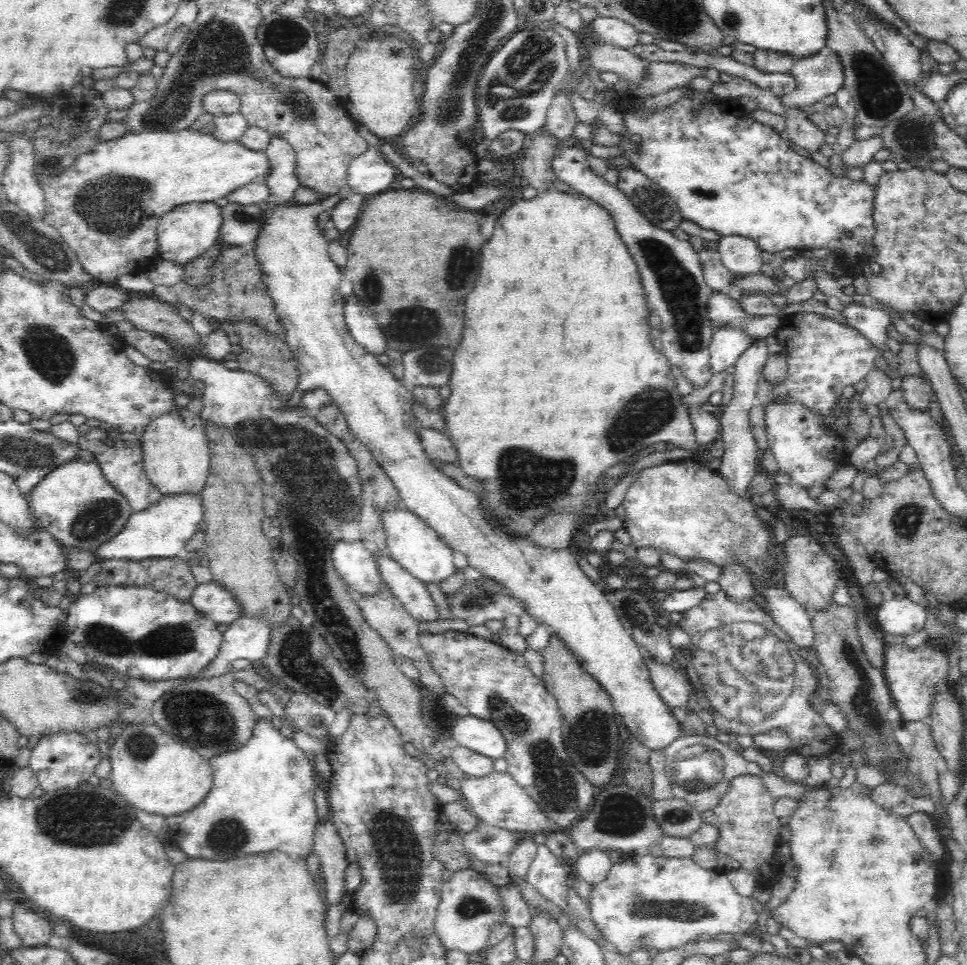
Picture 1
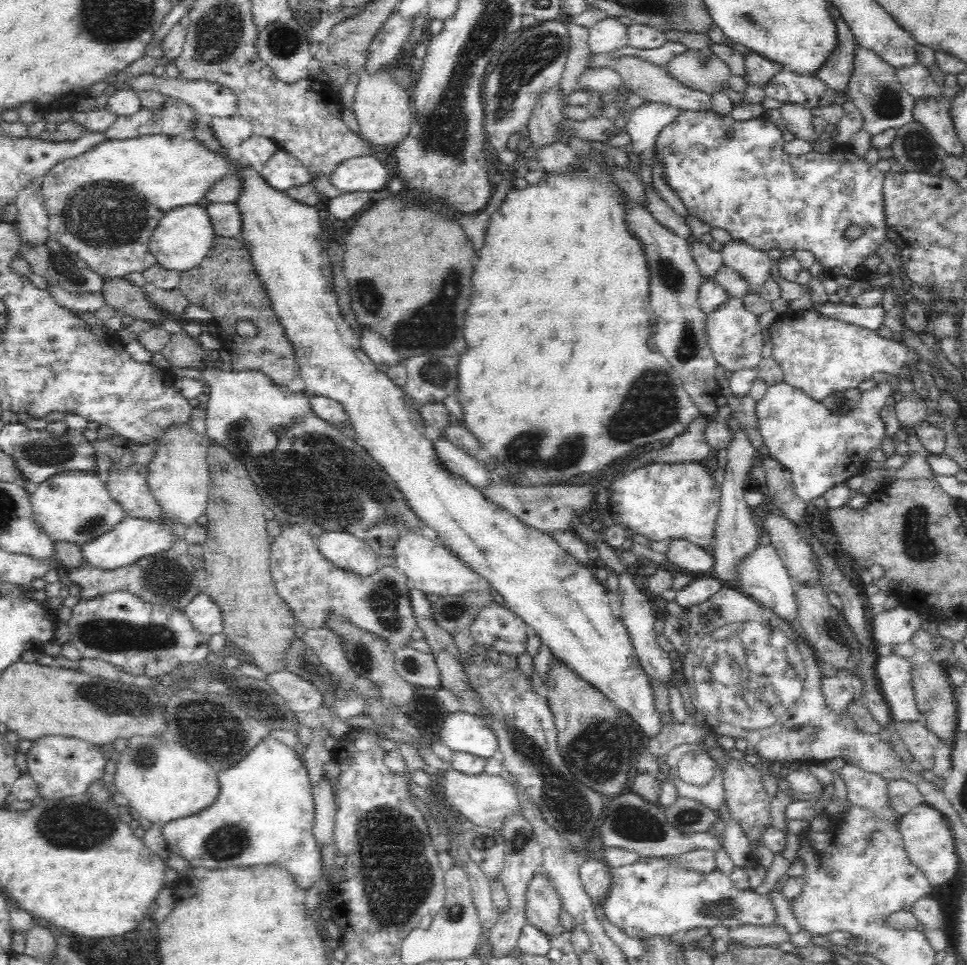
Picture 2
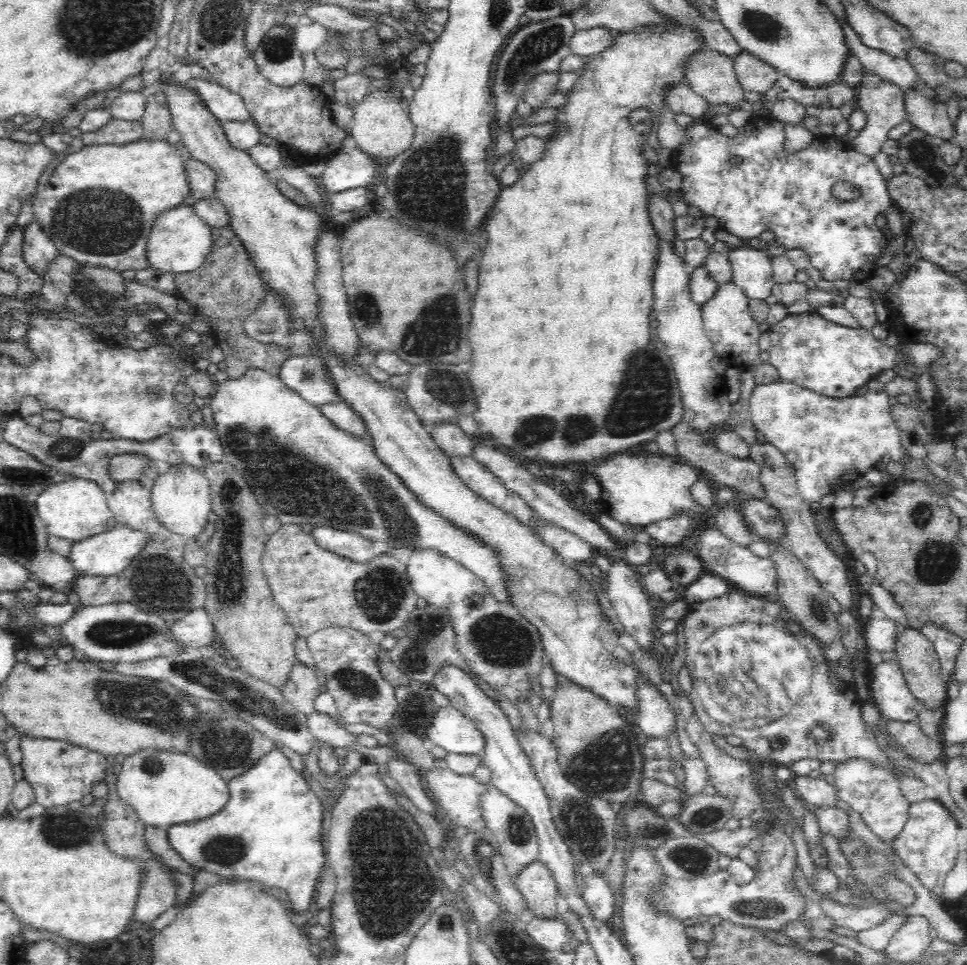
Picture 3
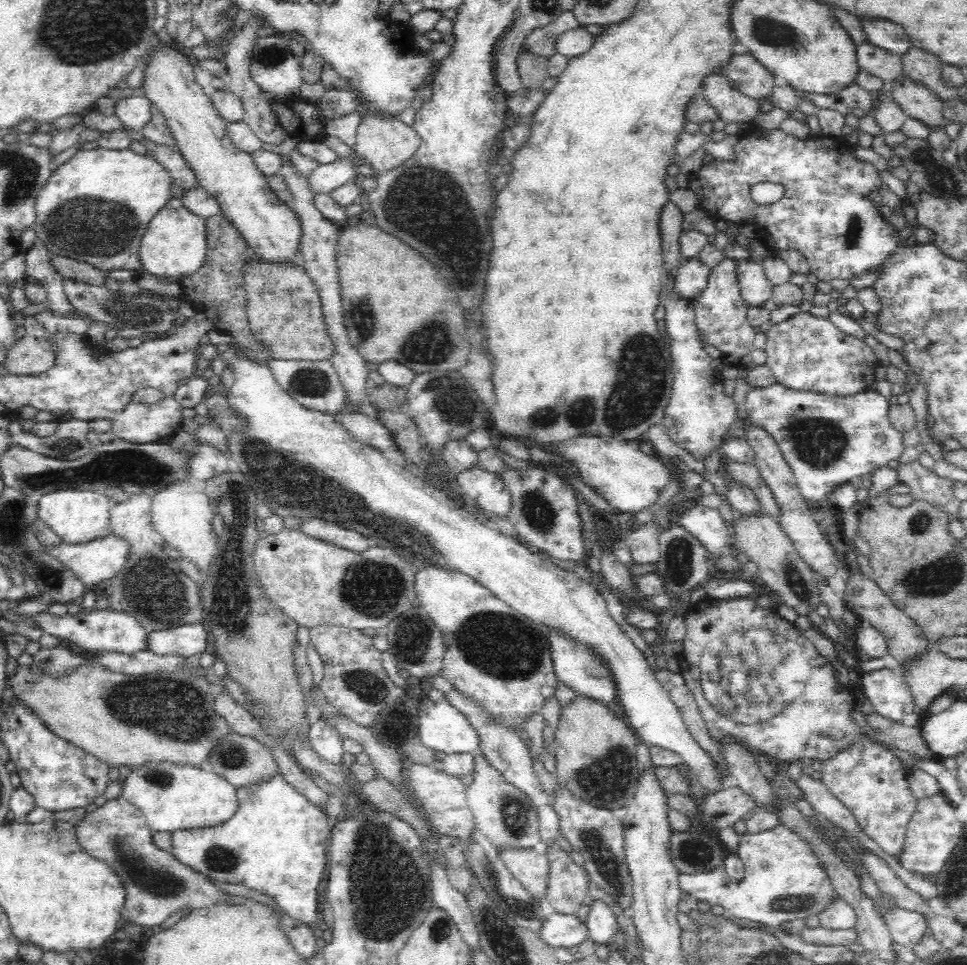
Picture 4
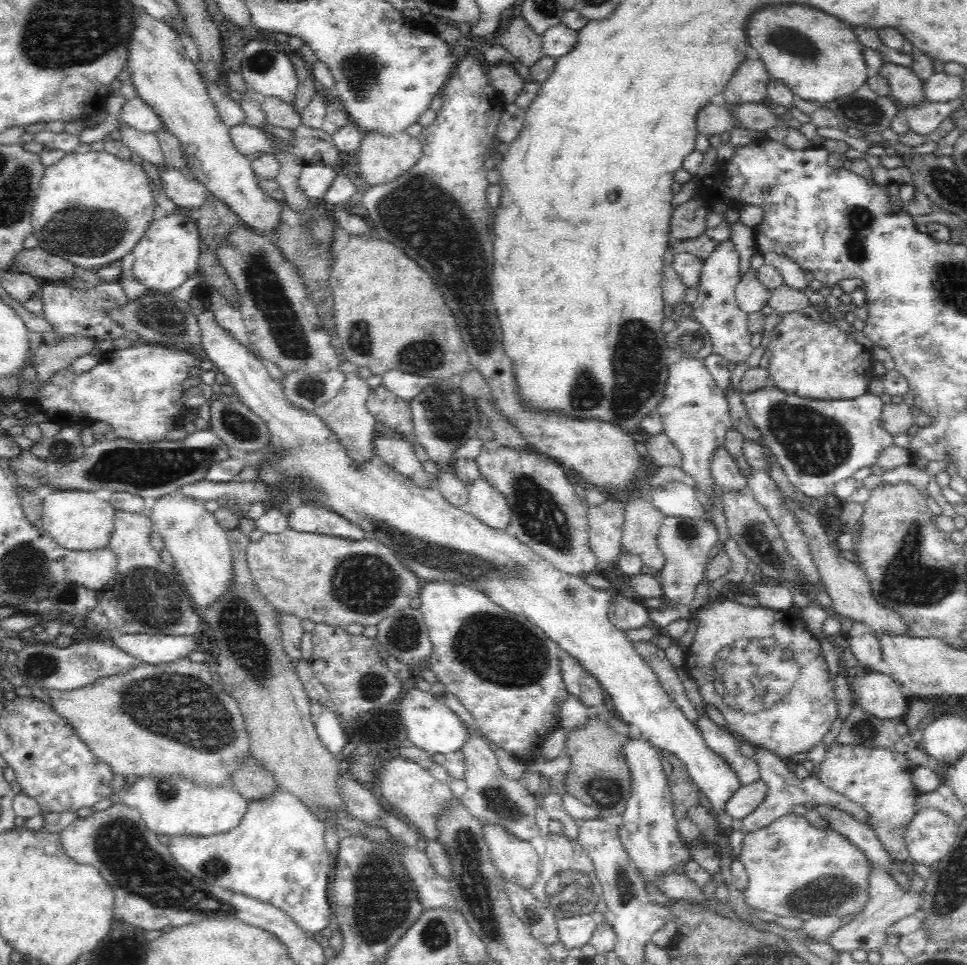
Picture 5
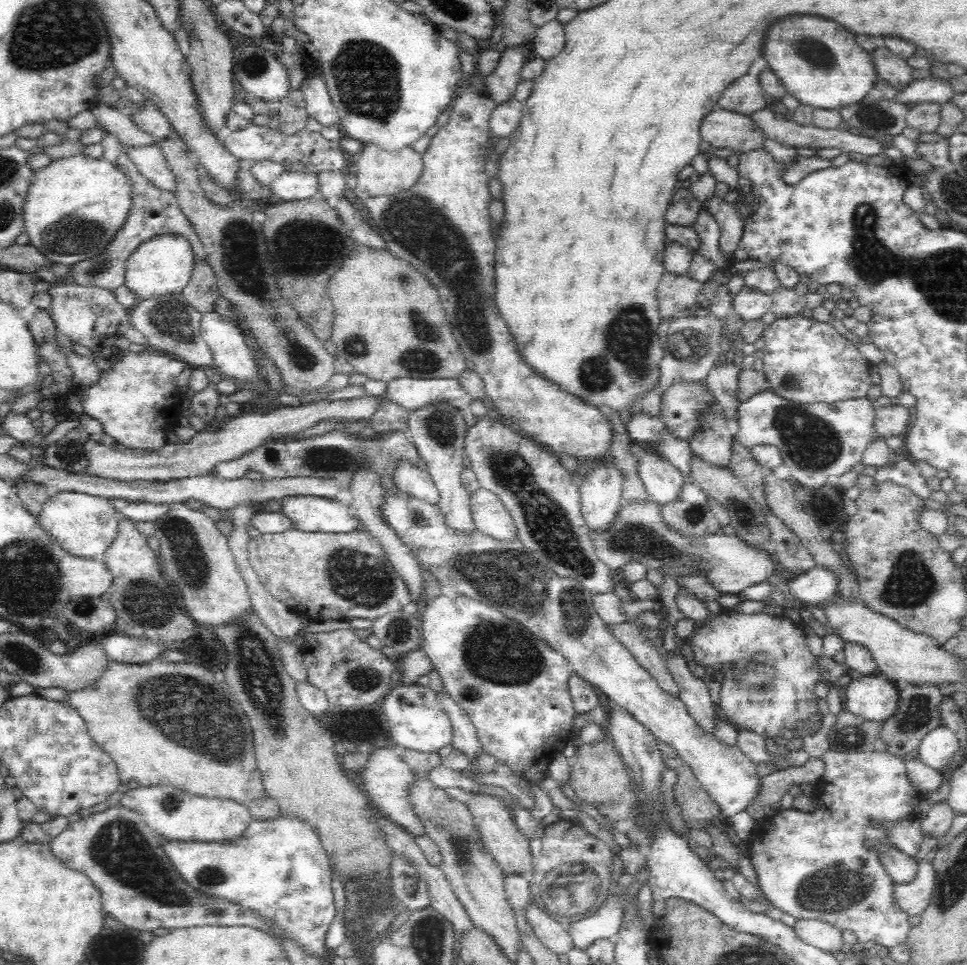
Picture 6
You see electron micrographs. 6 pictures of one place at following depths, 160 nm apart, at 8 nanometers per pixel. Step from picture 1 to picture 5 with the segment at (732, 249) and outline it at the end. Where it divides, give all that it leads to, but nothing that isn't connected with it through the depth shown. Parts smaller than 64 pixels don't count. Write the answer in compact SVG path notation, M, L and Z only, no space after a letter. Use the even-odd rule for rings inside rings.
M750 269L735 288L735 299L742 312L754 314L769 304L771 292L756 278L756 269Z

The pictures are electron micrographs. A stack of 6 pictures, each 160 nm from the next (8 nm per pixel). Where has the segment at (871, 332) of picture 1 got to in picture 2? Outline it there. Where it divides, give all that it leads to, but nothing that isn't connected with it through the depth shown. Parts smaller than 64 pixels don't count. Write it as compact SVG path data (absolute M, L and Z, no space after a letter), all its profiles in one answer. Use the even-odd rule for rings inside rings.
M829 301L820 306L814 305L812 308L826 318L846 322L846 324L858 325L860 328L871 331L876 331L882 326L885 314L880 302L876 306L867 309L854 307L852 304L846 305Z

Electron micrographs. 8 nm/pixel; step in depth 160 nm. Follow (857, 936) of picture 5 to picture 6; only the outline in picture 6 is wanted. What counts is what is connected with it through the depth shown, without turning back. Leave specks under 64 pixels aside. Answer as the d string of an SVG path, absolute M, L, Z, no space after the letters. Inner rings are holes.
M926 858L918 863L916 878L910 884L894 886L896 907L908 915L921 916L930 906L936 892L936 869L931 859Z

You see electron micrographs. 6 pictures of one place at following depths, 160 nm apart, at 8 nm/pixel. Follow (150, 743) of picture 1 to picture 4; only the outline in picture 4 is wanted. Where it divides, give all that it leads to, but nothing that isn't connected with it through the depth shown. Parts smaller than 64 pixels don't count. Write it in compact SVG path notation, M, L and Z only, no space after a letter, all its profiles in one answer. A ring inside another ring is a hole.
M144 765L124 779L122 795L143 814L154 833L214 828L228 822L239 809L237 790L222 775L190 766Z

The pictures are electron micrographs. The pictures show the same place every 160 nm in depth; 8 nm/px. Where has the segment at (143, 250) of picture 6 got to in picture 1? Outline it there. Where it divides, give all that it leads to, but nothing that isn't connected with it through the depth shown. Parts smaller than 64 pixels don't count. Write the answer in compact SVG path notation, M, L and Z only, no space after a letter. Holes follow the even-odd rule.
M194 202L178 206L164 214L158 221L156 230L157 254L160 255L162 261L174 262L185 267L220 241L221 222L220 208L212 202Z

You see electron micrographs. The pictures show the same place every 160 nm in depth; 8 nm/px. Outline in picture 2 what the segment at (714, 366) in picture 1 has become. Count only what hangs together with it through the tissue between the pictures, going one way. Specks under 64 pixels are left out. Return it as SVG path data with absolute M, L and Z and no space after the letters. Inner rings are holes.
M727 297L714 312L706 314L705 323L708 335L707 343L717 364L724 366L728 373L744 368L757 368L762 359L760 354L764 340L760 332L763 328L758 323L758 317L746 310L742 298Z

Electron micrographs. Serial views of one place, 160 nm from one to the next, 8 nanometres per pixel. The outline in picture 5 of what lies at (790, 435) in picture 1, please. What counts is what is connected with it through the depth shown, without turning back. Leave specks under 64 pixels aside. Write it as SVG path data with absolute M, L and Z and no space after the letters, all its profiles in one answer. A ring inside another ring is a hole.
M768 386L746 395L743 404L790 484L814 500L829 494L835 483L874 465L882 448L893 445L893 437L882 429L884 404L869 393L854 399L818 401L786 395Z

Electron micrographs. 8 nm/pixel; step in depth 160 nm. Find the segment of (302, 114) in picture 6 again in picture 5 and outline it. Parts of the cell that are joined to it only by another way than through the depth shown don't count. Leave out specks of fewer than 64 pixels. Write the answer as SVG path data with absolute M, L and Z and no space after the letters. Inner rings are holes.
M290 50L286 52L286 54L289 57L289 60L294 63L294 70L297 74L298 84L294 94L292 107L294 107L294 111L300 115L317 94L319 86L313 78L310 63L305 62L297 51Z

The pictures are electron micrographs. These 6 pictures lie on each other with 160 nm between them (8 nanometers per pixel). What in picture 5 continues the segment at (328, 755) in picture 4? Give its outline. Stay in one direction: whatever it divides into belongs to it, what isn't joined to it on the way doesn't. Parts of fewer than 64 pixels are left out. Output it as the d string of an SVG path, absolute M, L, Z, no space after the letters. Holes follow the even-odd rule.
M310 698L309 709L322 744L332 754L338 754L346 744L346 733L340 726L340 717L327 704L313 698Z

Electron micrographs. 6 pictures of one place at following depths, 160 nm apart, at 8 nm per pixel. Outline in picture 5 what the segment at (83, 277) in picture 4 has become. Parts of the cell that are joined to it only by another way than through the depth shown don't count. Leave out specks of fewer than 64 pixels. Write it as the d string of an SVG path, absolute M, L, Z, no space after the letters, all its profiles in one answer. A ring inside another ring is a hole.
M40 247L20 250L11 263L18 273L28 273L40 282L65 278L77 272L75 266L66 259L50 254Z

